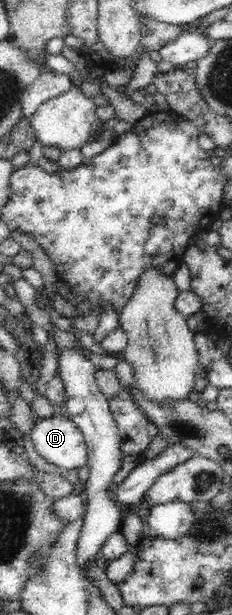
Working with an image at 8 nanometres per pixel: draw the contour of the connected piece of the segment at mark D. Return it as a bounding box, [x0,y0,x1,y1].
[30,415,89,470]

